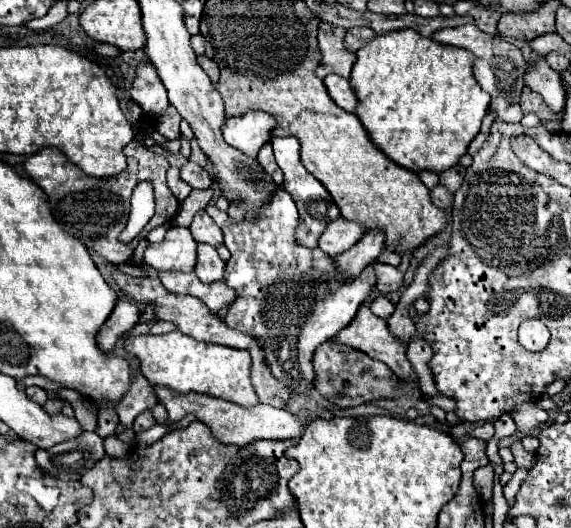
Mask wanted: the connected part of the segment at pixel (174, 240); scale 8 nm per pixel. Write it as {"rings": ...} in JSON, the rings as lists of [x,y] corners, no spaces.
{"rings":[[[172,226],[162,242],[144,250],[142,260],[156,272],[192,272],[196,266],[196,240],[188,228]]]}

